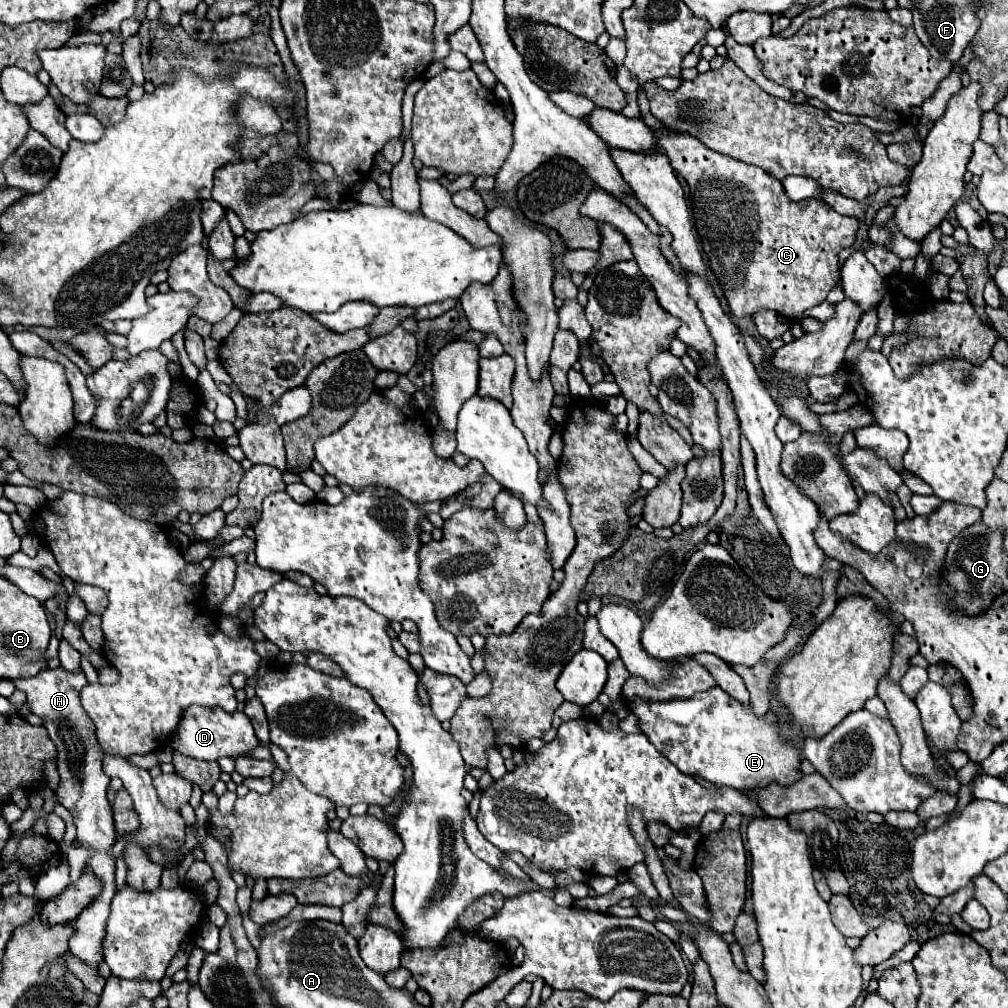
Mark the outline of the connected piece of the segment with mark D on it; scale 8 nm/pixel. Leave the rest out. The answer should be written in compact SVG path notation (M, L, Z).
M192 705L190 709L186 709L186 713L182 713L182 721L178 723L178 729L174 729L170 741L170 747L174 751L204 761L218 761L220 757L240 757L258 745L260 743L254 737L250 719L242 711L234 711L230 715L224 709L200 707L200 705Z

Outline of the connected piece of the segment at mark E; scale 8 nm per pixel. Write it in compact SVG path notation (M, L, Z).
M720 687L694 693L690 699L642 701L638 697L628 709L638 717L640 731L686 775L700 775L712 785L738 791L770 783L790 785L802 777L802 751L782 741L778 717L772 711L766 717L754 715L752 705L742 705Z

